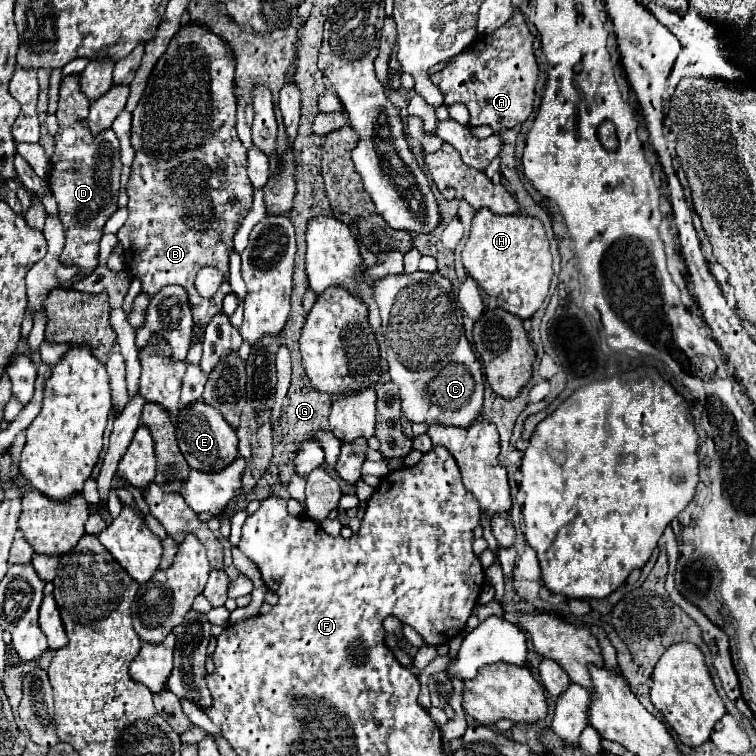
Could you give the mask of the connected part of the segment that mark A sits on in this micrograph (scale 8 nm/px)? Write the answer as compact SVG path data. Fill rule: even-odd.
M520 10L492 34L478 36L470 48L454 60L450 60L444 70L432 74L432 82L444 92L446 104L464 104L470 112L468 126L490 126L494 134L510 130L522 124L534 110L534 88L538 82L538 62L532 48L532 34Z

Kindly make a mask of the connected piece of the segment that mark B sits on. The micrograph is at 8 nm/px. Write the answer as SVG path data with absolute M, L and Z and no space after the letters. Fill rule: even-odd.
M190 24L174 36L168 50L154 66L144 96L132 114L130 142L136 150L130 182L126 186L130 216L118 230L126 268L132 278L142 282L142 292L148 294L148 298L170 284L182 286L188 294L194 326L206 328L222 310L222 300L232 288L226 280L216 296L206 300L196 292L194 278L204 266L214 266L228 278L232 238L250 212L254 198L254 188L246 172L246 148L236 134L234 56L230 56L230 48L226 48L216 34L198 24Z

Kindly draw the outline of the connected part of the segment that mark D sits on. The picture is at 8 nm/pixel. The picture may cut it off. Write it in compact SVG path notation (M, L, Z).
M66 76L64 82L60 84L60 102L56 110L56 118L60 124L60 130L56 134L56 148L52 154L52 168L48 174L48 184L52 190L52 196L58 202L58 214L60 220L66 228L66 246L60 256L60 262L64 266L76 266L84 276L90 276L94 268L98 266L98 242L102 238L102 228L106 220L112 216L112 212L118 208L118 190L120 190L120 148L118 148L118 138L112 130L106 130L98 136L92 136L88 130L88 108L90 100L78 92L78 76Z

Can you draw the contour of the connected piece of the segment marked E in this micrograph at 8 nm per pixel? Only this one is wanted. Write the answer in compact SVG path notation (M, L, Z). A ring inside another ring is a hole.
M194 402L180 412L176 420L176 440L188 466L200 472L220 472L238 458L236 430L222 420L220 412L214 412L214 408L202 402Z

